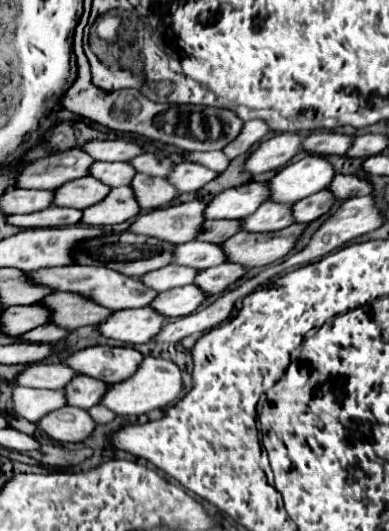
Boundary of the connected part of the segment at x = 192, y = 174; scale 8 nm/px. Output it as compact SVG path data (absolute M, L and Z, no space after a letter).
M180 161L174 165L174 169L170 171L170 177L166 177L178 191L198 191L200 187L204 187L208 181L212 181L218 173L214 173L212 169L198 165L198 163L190 163L190 161Z

